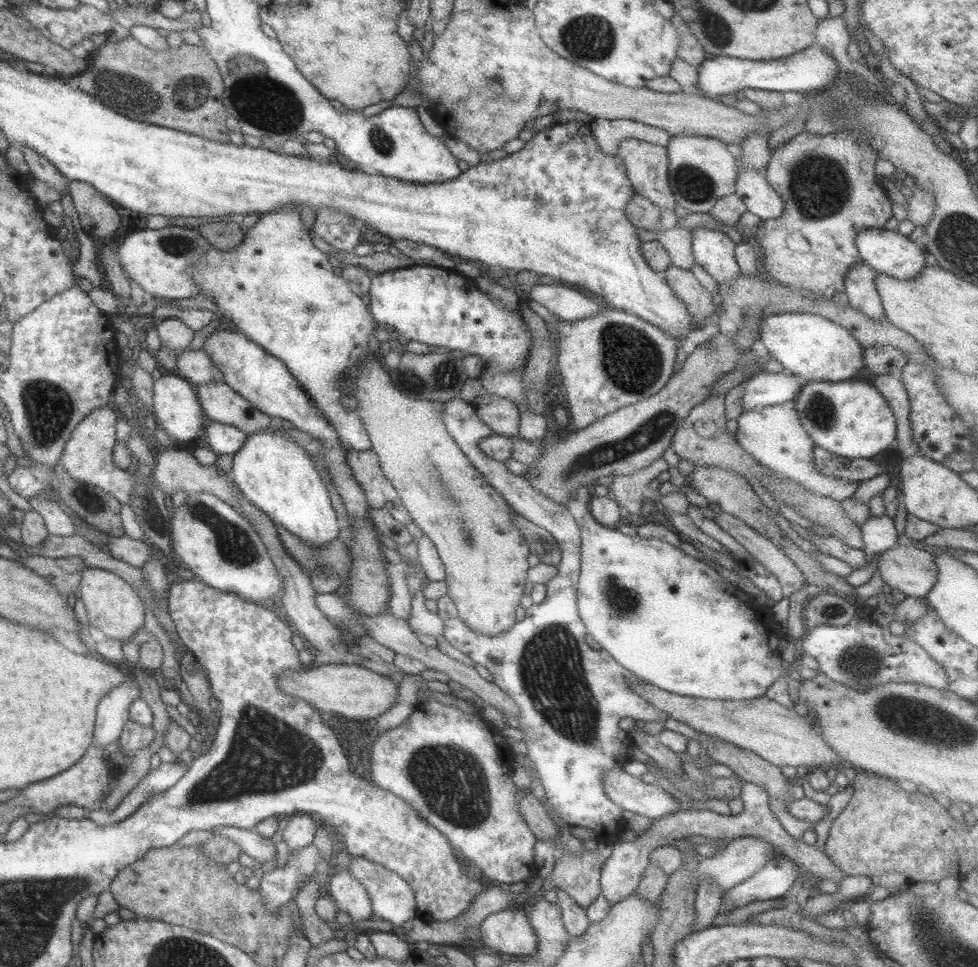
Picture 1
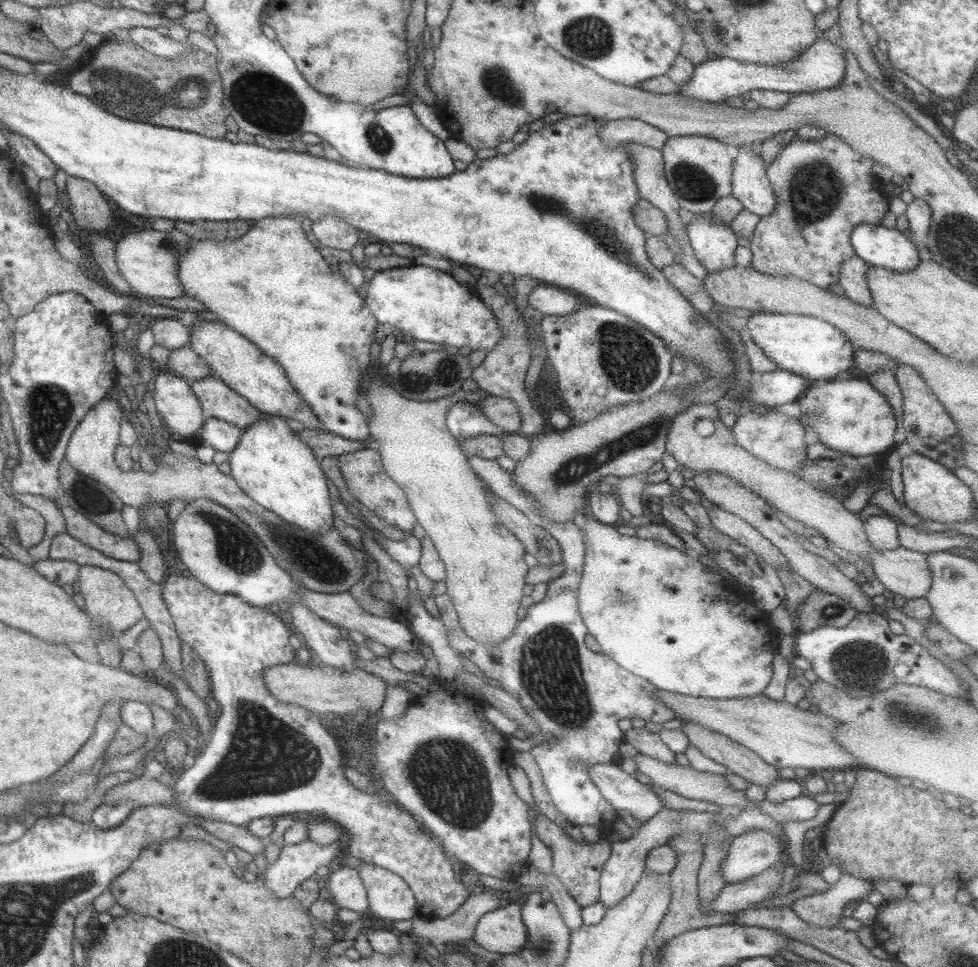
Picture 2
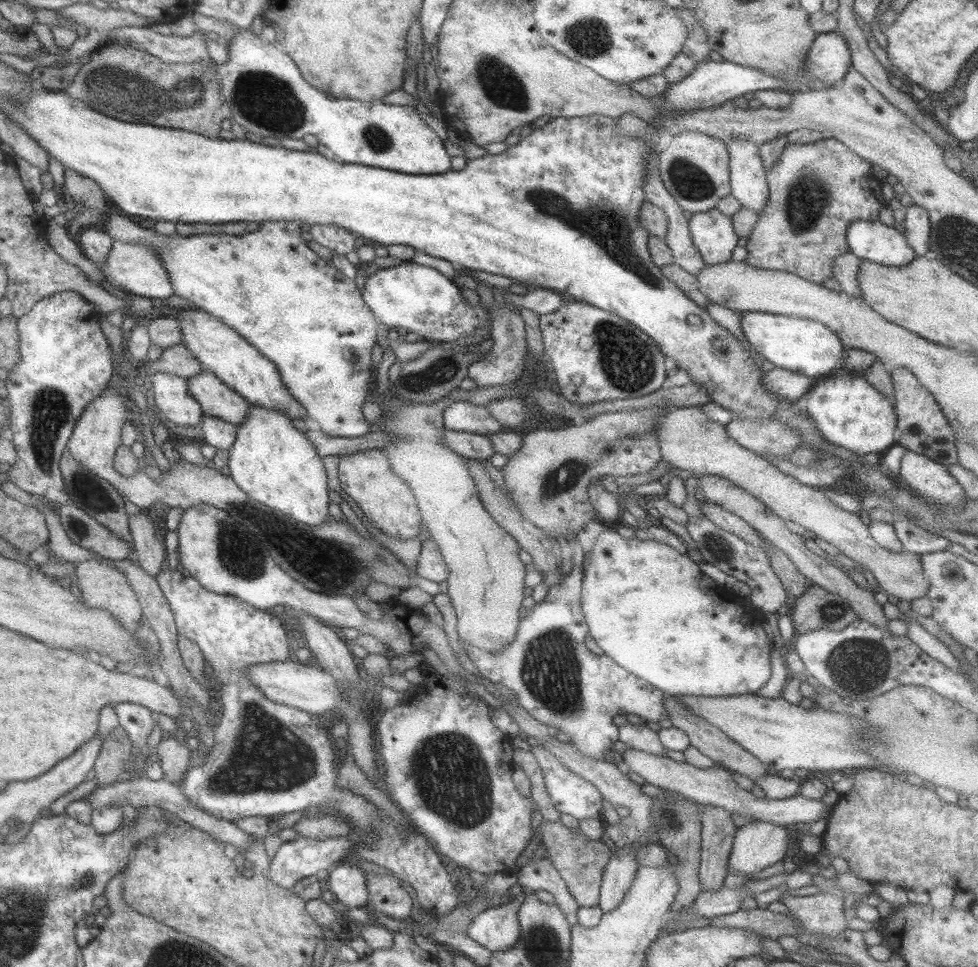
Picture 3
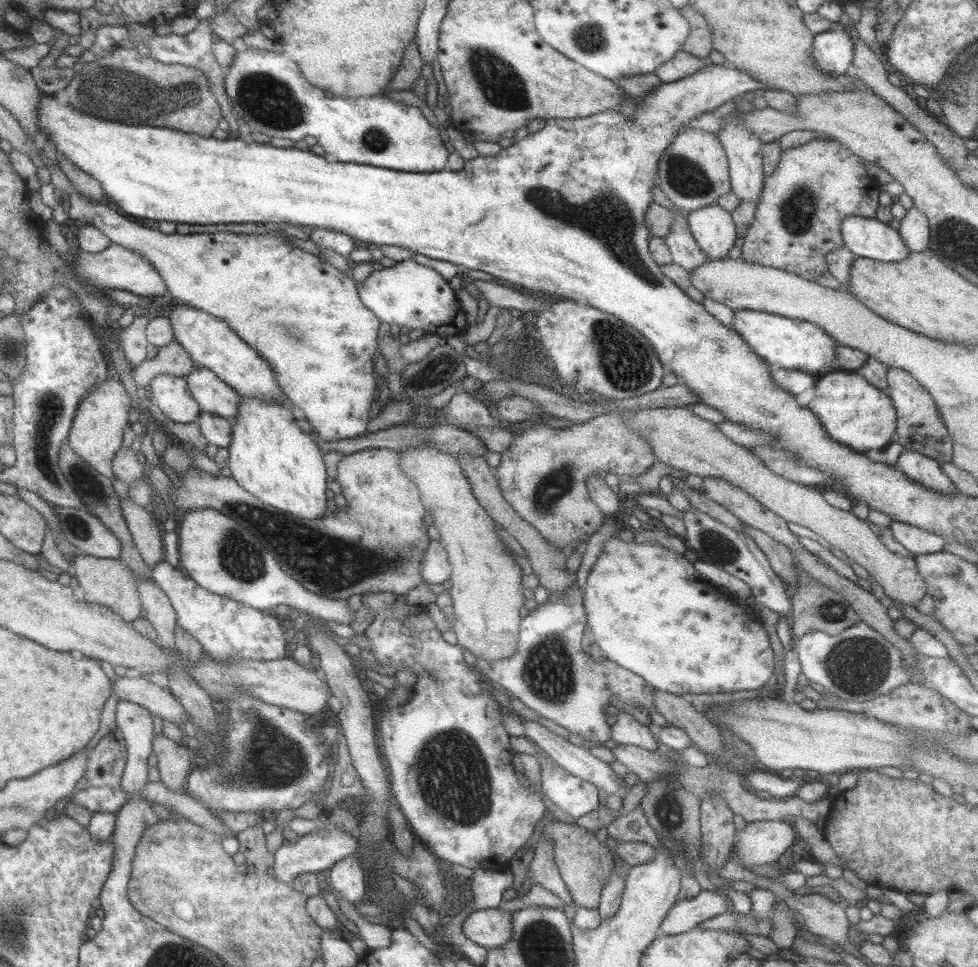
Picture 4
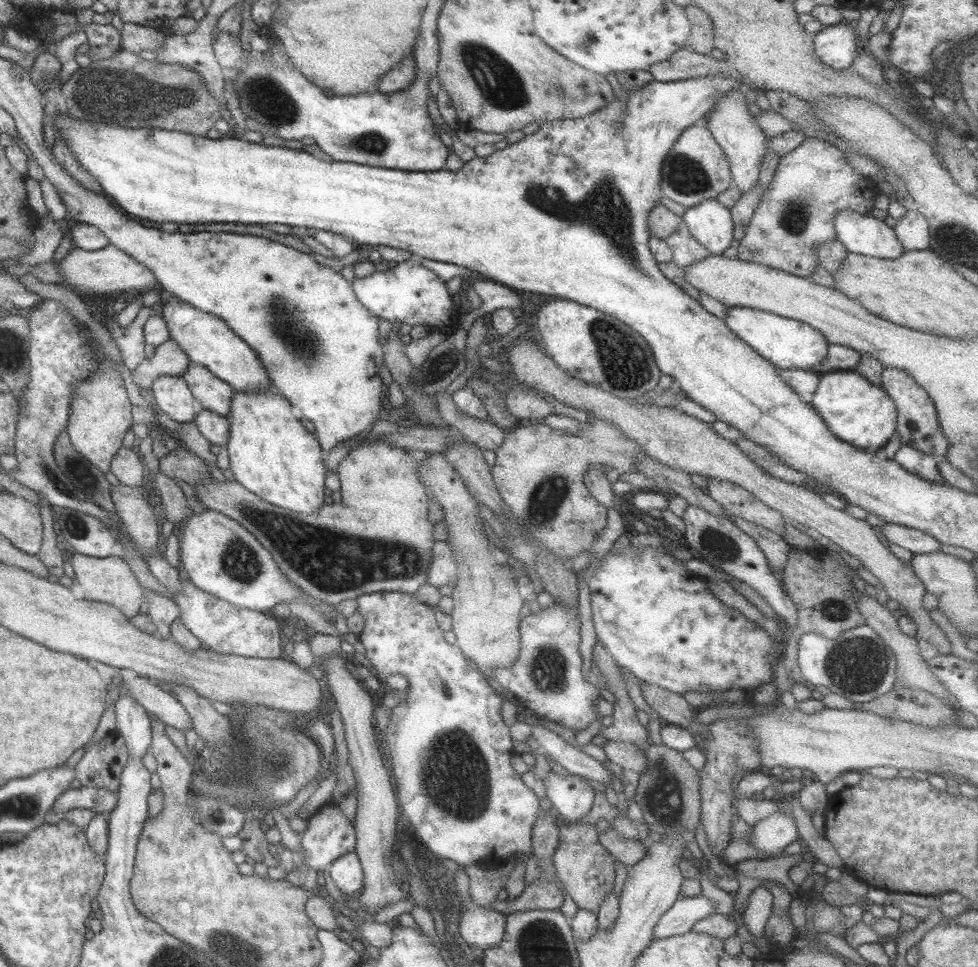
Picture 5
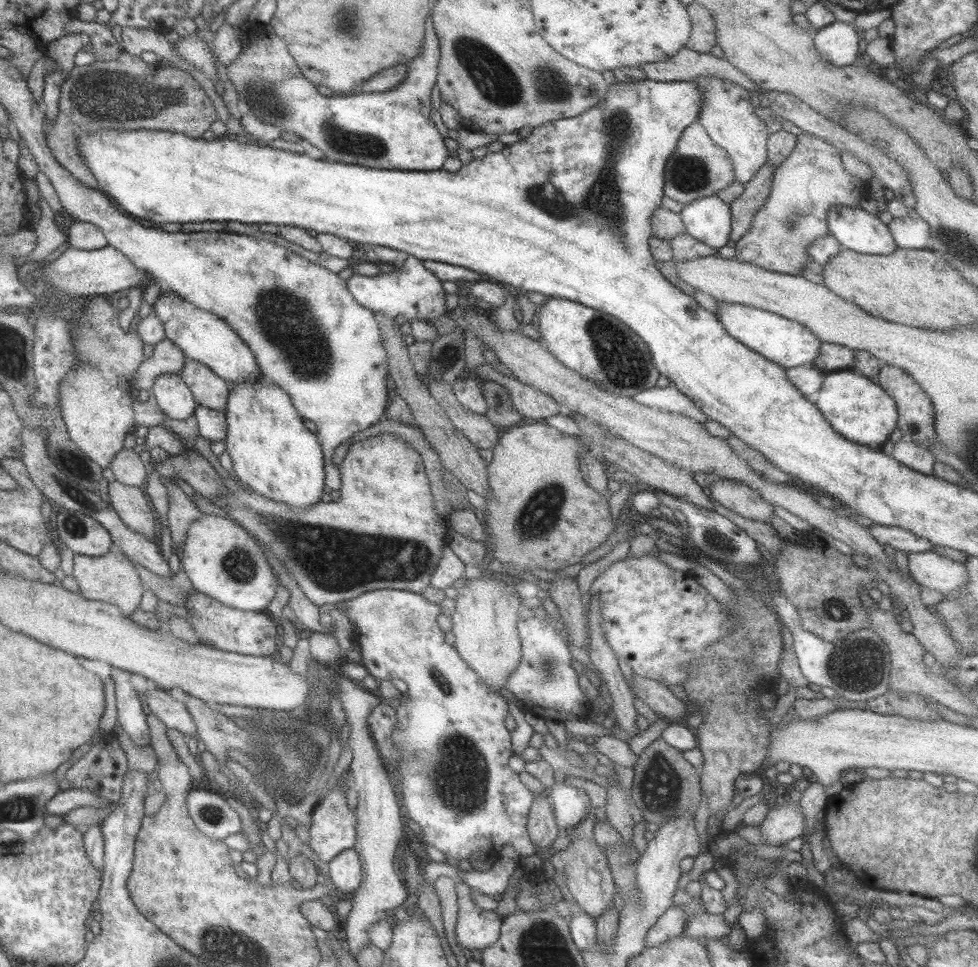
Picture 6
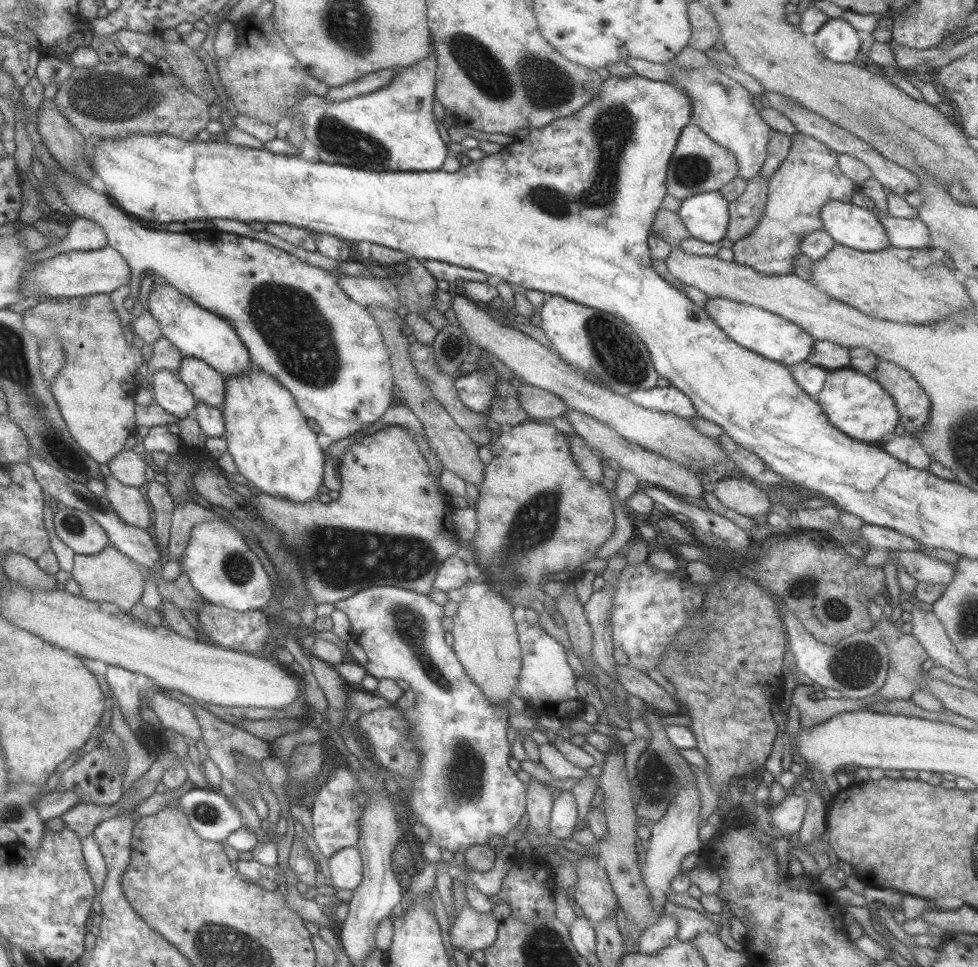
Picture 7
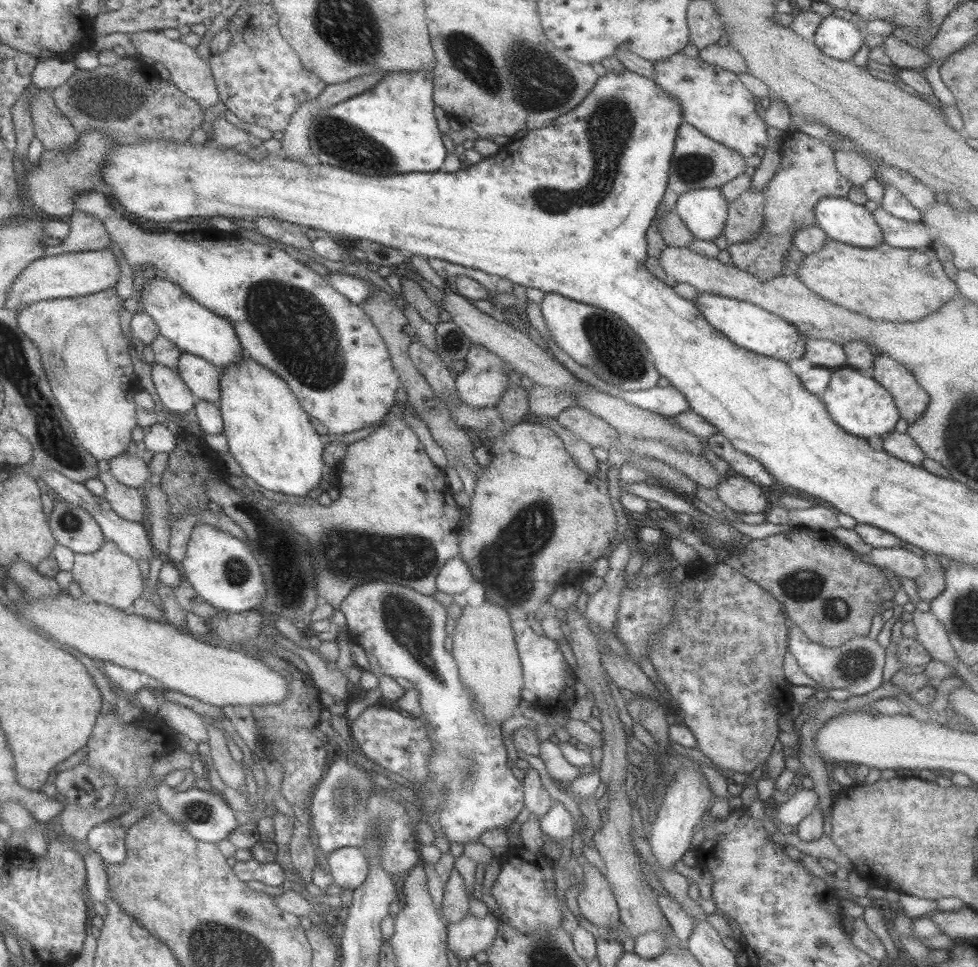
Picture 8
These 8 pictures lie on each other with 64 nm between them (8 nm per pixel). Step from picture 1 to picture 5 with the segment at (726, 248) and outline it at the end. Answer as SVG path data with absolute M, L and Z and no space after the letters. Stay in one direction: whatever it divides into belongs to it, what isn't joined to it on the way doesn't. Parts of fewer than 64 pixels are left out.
M716 199L702 201L685 210L681 220L691 236L702 244L711 256L721 255L733 240L730 210Z

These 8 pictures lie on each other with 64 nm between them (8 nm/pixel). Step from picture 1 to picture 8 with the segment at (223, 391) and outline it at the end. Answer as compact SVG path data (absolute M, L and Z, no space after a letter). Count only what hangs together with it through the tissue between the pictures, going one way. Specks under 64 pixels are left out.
M180 352L176 371L185 386L199 399L216 403L219 400L219 372L207 360L189 352Z

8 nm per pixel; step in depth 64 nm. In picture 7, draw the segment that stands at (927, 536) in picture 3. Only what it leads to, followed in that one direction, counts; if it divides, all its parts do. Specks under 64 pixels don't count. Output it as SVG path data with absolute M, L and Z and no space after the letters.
M863 523L858 530L859 535L867 541L870 548L915 551L920 546L915 539L901 535L900 532L891 528Z

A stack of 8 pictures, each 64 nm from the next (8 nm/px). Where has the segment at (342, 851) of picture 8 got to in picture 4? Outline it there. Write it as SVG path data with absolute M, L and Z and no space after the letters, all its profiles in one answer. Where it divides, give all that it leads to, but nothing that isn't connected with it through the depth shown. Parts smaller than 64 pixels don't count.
M357 854L335 862L326 875L330 888L349 903L360 902L367 894L366 872Z

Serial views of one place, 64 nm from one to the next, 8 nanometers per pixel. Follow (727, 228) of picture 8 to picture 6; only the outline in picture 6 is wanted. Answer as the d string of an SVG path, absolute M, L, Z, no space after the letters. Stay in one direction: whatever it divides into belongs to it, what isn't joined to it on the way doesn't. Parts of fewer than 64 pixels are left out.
M763 164L753 179L744 185L743 192L730 206L731 232L729 238L736 242L749 230L753 216L767 199L775 166Z

